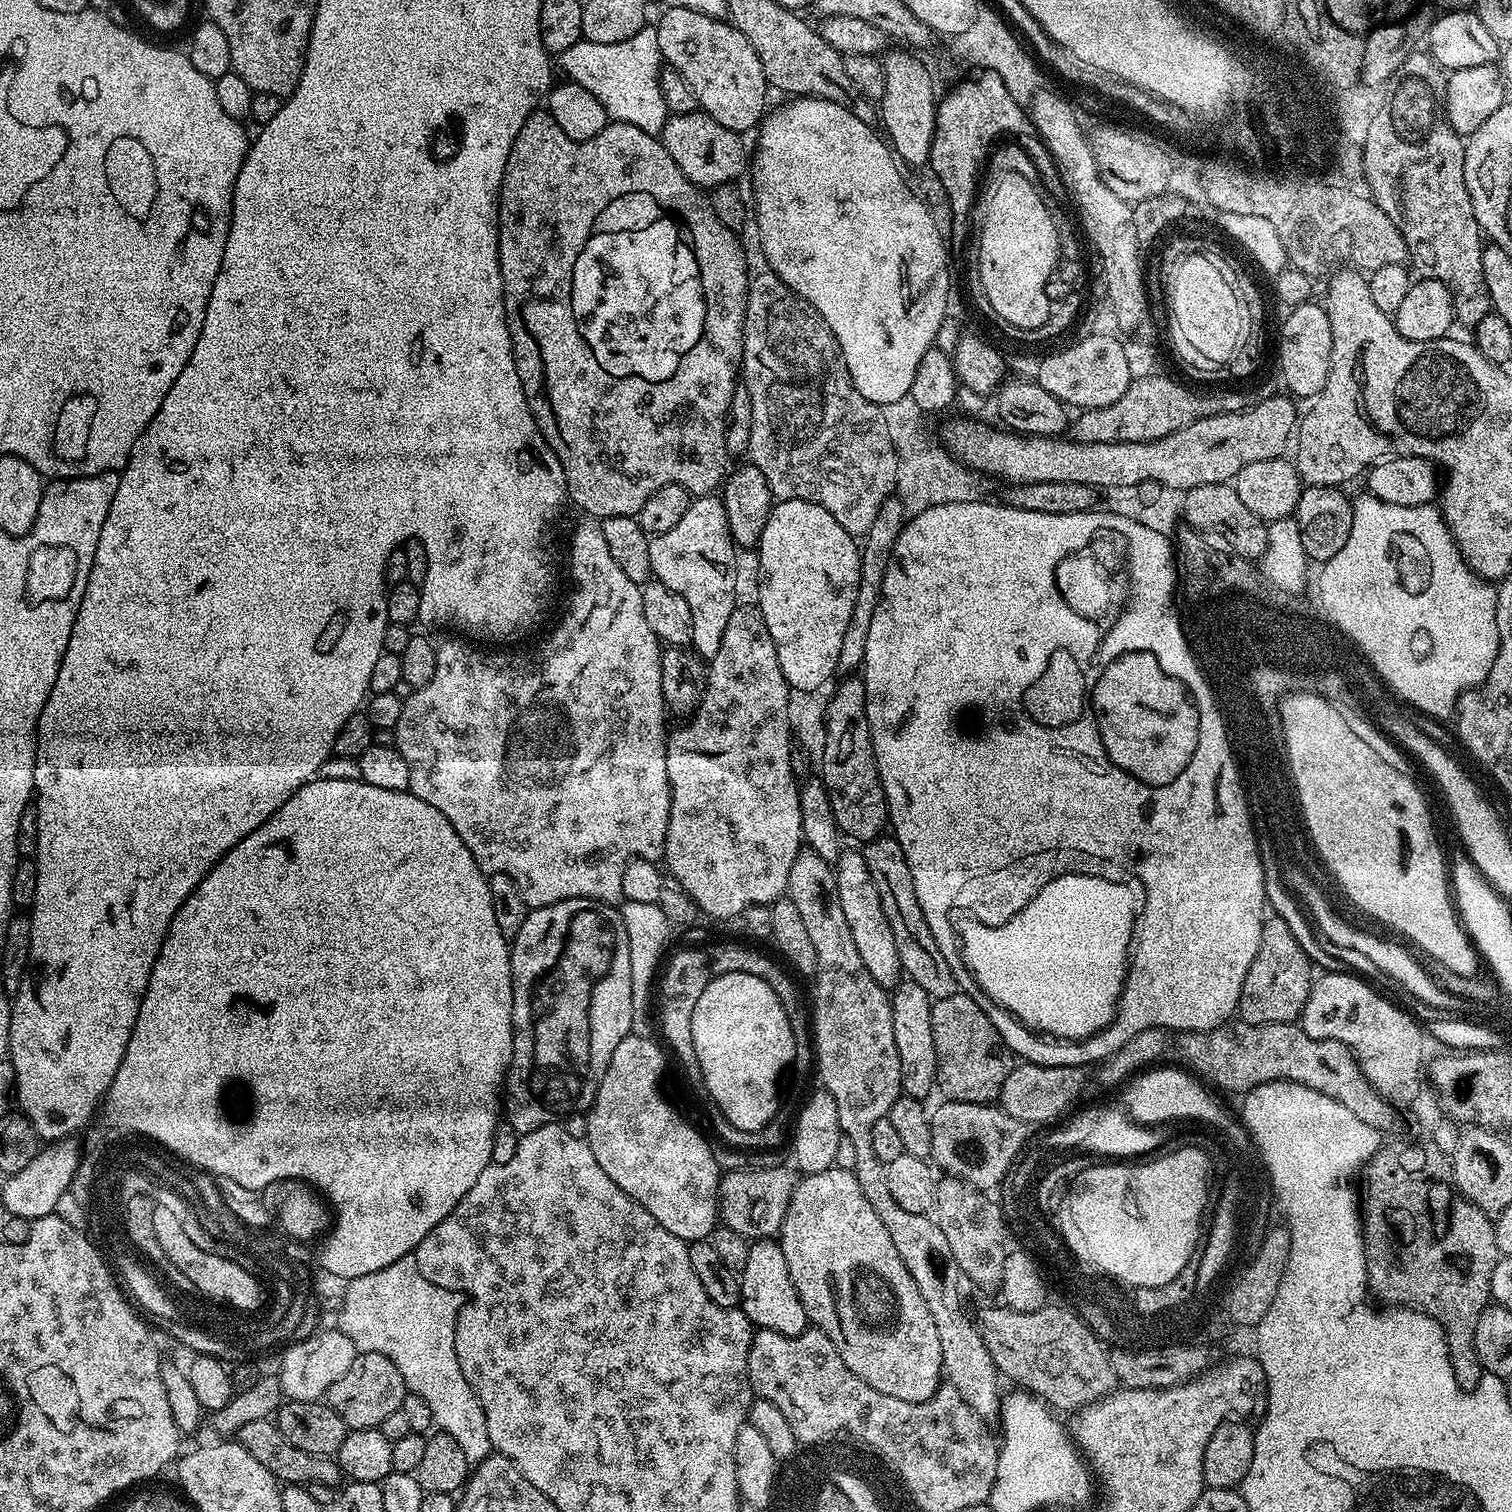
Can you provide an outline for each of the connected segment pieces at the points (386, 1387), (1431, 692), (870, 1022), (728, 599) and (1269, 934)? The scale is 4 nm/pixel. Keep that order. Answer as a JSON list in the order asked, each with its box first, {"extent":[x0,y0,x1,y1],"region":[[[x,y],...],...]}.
[{"extent":[326,1352,406,1430],"region":[[[361,1352],[350,1362],[350,1370],[338,1378],[328,1388],[326,1403],[346,1422],[349,1430],[357,1428],[379,1428],[380,1423],[390,1414],[400,1411],[406,1395],[404,1379],[398,1374],[398,1366],[386,1358],[386,1354],[374,1354],[373,1352]]]},{"extent":[1318,490,1500,717],"region":[[[1367,490],[1361,492],[1360,497],[1352,500],[1354,526],[1350,526],[1346,546],[1334,558],[1323,561],[1328,572],[1321,567],[1318,574],[1324,577],[1324,584],[1332,584],[1332,576],[1340,576],[1340,592],[1344,592],[1340,604],[1376,604],[1376,596],[1384,596],[1384,608],[1400,612],[1400,636],[1412,640],[1412,701],[1416,702],[1411,707],[1428,716],[1451,717],[1460,696],[1478,687],[1490,674],[1490,666],[1494,666],[1500,645],[1496,588],[1477,576],[1464,561],[1444,521],[1444,513],[1435,503],[1394,506],[1394,502],[1386,502]]]},{"extent":[786,850,1002,1422],"region":[[[801,850],[798,858],[794,858],[794,866],[790,866],[786,896],[798,909],[798,915],[802,917],[802,923],[806,925],[814,945],[816,1009],[811,1009],[810,1012],[810,1031],[814,1037],[814,1068],[818,1076],[820,1072],[820,1080],[824,1083],[821,1084],[823,1091],[834,1094],[834,1103],[838,1105],[841,1137],[848,1140],[850,1146],[854,1146],[854,1166],[850,1170],[858,1178],[858,1186],[862,1189],[862,1194],[866,1194],[866,1202],[870,1202],[870,1206],[874,1206],[874,1214],[882,1218],[882,1226],[886,1226],[890,1242],[894,1242],[894,1250],[898,1250],[906,1270],[910,1270],[910,1278],[914,1278],[918,1294],[922,1294],[922,1302],[926,1302],[926,1310],[930,1310],[930,1318],[934,1318],[934,1326],[938,1326],[938,1342],[942,1342],[943,1375],[947,1383],[953,1384],[958,1394],[966,1398],[974,1414],[978,1414],[985,1422],[991,1421],[991,1416],[992,1419],[999,1417],[1002,1399],[1002,1391],[996,1385],[996,1363],[990,1350],[986,1350],[984,1333],[980,1331],[977,1321],[973,1317],[971,1320],[963,1312],[964,1304],[960,1301],[962,1275],[950,1252],[949,1243],[931,1215],[910,1214],[910,1210],[902,1210],[902,1206],[894,1202],[894,1194],[890,1194],[888,1165],[883,1164],[874,1154],[874,1145],[870,1143],[870,1130],[874,1122],[885,1119],[890,1106],[894,1106],[894,1102],[902,1094],[902,1070],[898,1062],[898,1046],[894,1046],[894,1014],[889,993],[882,986],[878,986],[874,978],[870,978],[870,970],[866,970],[866,965],[862,963],[862,957],[854,946],[854,937],[846,923],[842,901],[838,898],[838,882],[833,865],[818,858],[818,854]]]},{"extent":[649,495,738,658],"region":[[[719,495],[695,497],[682,519],[649,539],[653,577],[670,590],[682,594],[694,614],[694,638],[691,647],[699,656],[710,658],[722,646],[722,634],[730,614],[736,608],[736,555],[738,549],[726,522],[724,501]]]},{"extent":[1238,914,1314,1024],"region":[[[1274,914],[1264,917],[1262,938],[1250,970],[1242,982],[1238,1016],[1246,1024],[1291,1024],[1301,1019],[1306,998],[1312,989],[1314,965],[1306,950],[1298,946],[1298,938],[1290,934],[1290,926]]]}]

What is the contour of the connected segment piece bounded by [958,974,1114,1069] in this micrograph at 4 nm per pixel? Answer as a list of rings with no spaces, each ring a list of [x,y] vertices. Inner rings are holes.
[[[964,974],[964,976],[961,975],[959,977],[958,988],[959,991],[965,992],[970,998],[974,998],[974,1002],[978,1002],[978,1007],[981,1008],[982,1014],[986,1014],[986,1018],[990,1018],[990,1022],[994,1022],[994,1026],[998,1030],[1002,1042],[1012,1051],[1013,1057],[1019,1058],[1025,1064],[1078,1066],[1079,1068],[1087,1069],[1089,1067],[1088,1064],[1097,1063],[1096,1065],[1099,1065],[1113,1055],[1113,1041],[1110,1039],[1107,1031],[1098,1032],[1096,1035],[1088,1037],[1087,1040],[1041,1039],[1033,1029],[1023,1024],[1018,1017],[1013,1016],[1010,1009],[1004,1008],[997,1000],[992,1000],[990,994],[986,994],[981,990],[980,983],[971,974]],[[1039,1039],[1044,1041],[1040,1044]]]

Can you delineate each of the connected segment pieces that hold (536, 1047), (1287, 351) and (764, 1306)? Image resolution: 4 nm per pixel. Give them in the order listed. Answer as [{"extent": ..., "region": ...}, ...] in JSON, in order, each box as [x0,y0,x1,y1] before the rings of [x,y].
[{"extent":[502,898,632,1134],"region":[[[570,898],[562,902],[554,902],[550,906],[542,906],[529,911],[522,922],[522,930],[510,941],[512,957],[512,1062],[506,1077],[506,1099],[502,1108],[508,1116],[506,1123],[514,1126],[521,1134],[538,1130],[544,1124],[555,1124],[563,1121],[563,1116],[571,1112],[583,1113],[591,1108],[598,1086],[610,1066],[610,1058],[614,1054],[618,1042],[632,1032],[632,983],[630,982],[630,942],[626,942],[626,926],[622,926],[619,911],[613,905],[602,904],[598,900],[586,898]]]},{"extent":[1276,303,1332,398],"region":[[[1323,303],[1300,304],[1287,313],[1280,328],[1280,345],[1276,348],[1276,360],[1280,363],[1280,376],[1293,397],[1315,398],[1324,391],[1330,374],[1332,331],[1327,307]]]},{"extent":[740,1239,810,1336],"region":[[[753,1239],[749,1243],[749,1256],[746,1258],[746,1270],[740,1277],[740,1309],[746,1313],[749,1322],[756,1328],[774,1330],[778,1334],[797,1336],[809,1327],[810,1321],[802,1302],[798,1298],[798,1290],[794,1290],[794,1282],[790,1278],[790,1266],[786,1266],[786,1254],[782,1254],[779,1243],[775,1239]]]}]

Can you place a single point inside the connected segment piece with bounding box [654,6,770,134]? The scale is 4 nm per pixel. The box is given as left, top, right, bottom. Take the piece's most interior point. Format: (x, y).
(719, 65)

